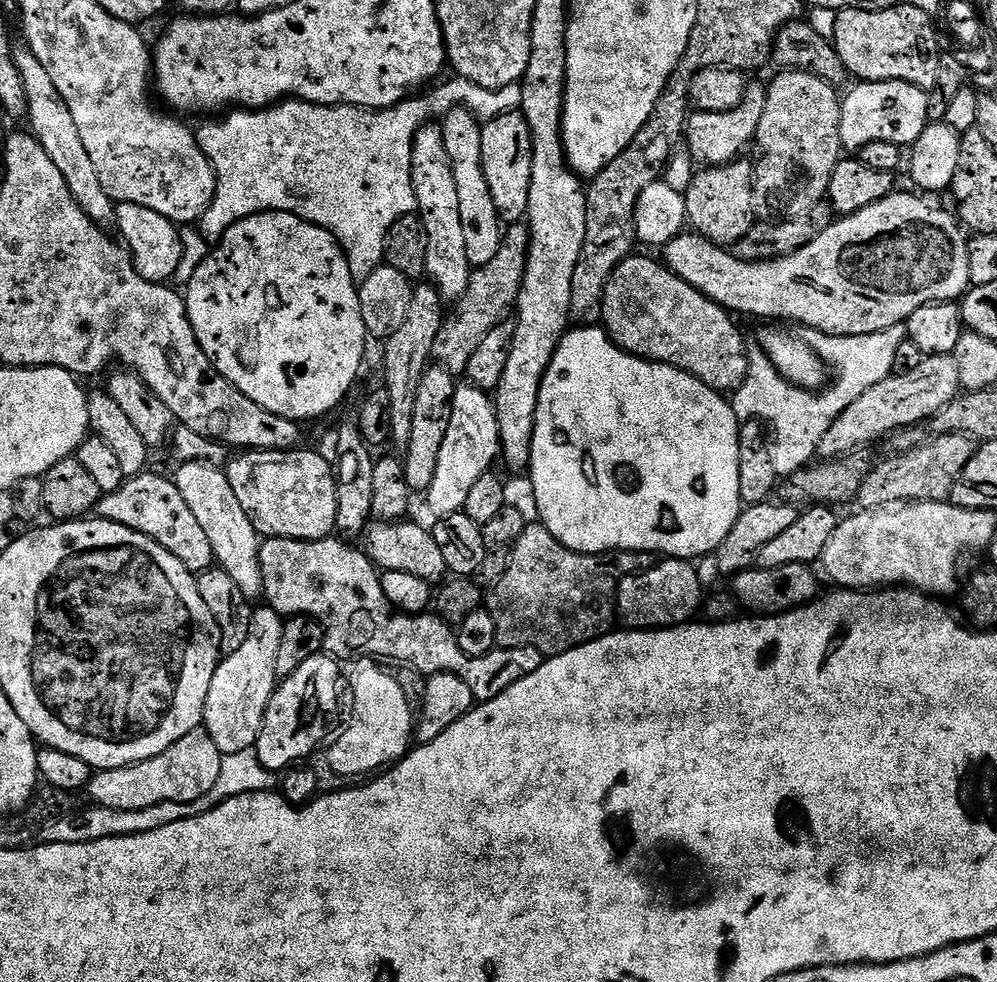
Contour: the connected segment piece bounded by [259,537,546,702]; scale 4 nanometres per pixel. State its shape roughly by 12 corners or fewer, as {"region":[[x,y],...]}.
{"region":[[267,537],[267,605],[313,616],[333,659],[454,674],[477,702],[530,678],[530,646],[471,656],[397,612],[367,551]]}

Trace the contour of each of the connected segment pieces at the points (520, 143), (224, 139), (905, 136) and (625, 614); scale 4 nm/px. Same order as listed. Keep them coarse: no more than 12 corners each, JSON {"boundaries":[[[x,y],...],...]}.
{"boundaries":[[[483,125],[482,170],[505,225],[528,215],[530,126]],[[454,89],[379,110],[288,98],[195,134],[198,229],[289,212],[363,282],[416,212],[412,143]],[[860,82],[840,106],[840,143],[911,146],[929,93]],[[691,560],[628,576],[616,610],[628,630],[679,628],[706,589]]]}

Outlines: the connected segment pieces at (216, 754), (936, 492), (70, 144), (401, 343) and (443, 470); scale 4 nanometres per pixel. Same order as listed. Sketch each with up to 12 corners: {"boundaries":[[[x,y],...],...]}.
{"boundaries":[[[201,726],[154,758],[99,769],[95,807],[198,802],[225,757]],[[959,432],[889,455],[862,482],[861,509],[943,500],[978,444]],[[27,46],[15,49],[27,127],[101,226],[116,219],[70,106]],[[431,283],[412,289],[384,344],[391,443],[410,442],[414,398],[446,319]],[[461,383],[426,493],[433,517],[461,511],[497,463],[493,397]]]}

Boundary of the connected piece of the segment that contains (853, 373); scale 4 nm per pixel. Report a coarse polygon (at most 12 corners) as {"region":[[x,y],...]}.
{"region":[[895,331],[802,339],[836,377],[791,384],[759,348],[731,397],[770,429],[777,477],[817,459],[826,430],[893,375]]}

